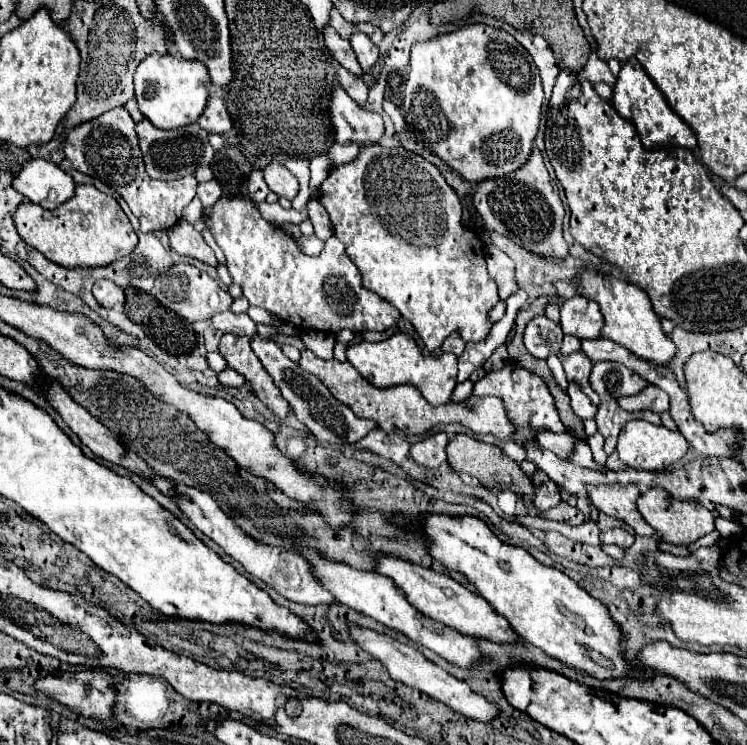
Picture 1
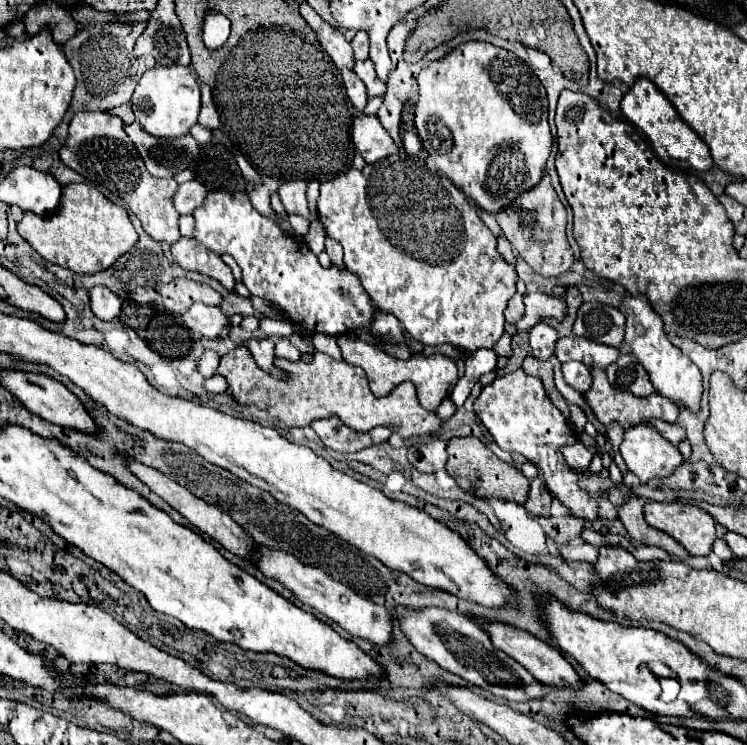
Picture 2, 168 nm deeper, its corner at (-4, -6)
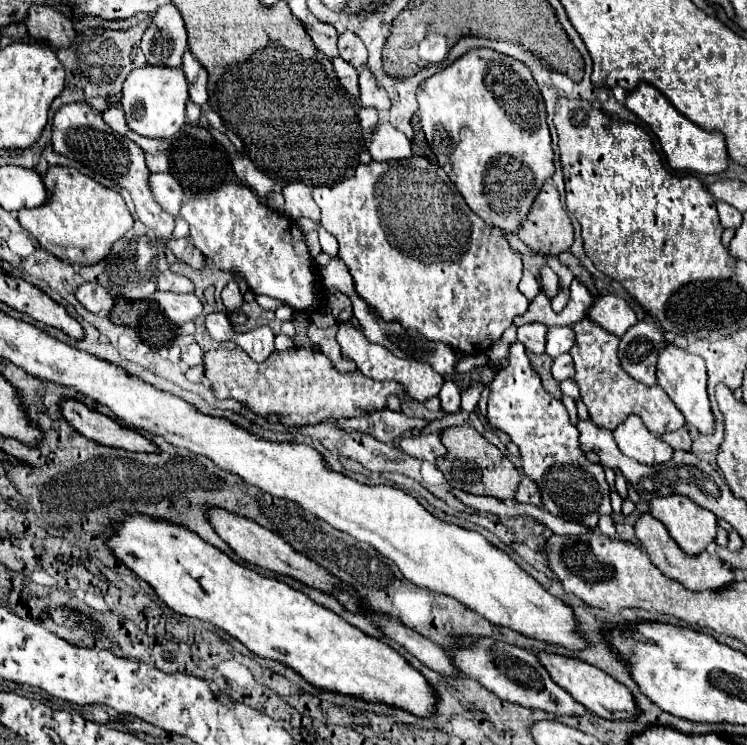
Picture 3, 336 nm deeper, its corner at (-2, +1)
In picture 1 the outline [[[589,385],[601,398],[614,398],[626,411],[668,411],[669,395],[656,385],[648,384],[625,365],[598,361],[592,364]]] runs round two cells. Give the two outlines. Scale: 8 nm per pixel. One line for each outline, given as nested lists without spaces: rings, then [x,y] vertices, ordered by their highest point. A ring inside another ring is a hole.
[[[598,361],[592,364],[589,385],[601,398],[614,398],[638,395],[647,387],[641,375],[637,375],[625,365],[615,362]]]
[[[649,384],[638,395],[618,398],[618,403],[626,411],[650,410],[662,414],[663,411],[668,411],[669,395],[656,385]]]

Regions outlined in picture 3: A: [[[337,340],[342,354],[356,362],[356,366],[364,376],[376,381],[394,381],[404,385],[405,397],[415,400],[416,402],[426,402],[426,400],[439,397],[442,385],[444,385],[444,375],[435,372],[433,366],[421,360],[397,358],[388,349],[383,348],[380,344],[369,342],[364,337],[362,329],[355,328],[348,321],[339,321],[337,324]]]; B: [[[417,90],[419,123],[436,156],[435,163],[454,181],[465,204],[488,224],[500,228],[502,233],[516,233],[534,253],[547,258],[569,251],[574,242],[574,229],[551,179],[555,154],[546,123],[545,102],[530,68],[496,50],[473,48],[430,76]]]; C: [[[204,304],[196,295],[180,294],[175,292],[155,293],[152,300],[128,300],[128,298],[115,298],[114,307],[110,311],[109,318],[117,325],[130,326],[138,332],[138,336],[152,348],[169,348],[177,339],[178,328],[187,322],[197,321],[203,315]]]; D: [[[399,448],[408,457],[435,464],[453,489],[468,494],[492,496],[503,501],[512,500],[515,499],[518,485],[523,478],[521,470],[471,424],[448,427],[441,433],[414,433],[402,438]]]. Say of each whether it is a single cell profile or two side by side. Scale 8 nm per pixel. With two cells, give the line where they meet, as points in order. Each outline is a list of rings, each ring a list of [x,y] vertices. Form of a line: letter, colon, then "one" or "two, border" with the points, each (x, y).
A: one
B: two, border (550, 179), (548, 178), (539, 188), (527, 214), (516, 228), (516, 233)
C: two, border (154, 298), (164, 314), (178, 327)
D: two, border (440, 433), (440, 441), (446, 451), (435, 463)

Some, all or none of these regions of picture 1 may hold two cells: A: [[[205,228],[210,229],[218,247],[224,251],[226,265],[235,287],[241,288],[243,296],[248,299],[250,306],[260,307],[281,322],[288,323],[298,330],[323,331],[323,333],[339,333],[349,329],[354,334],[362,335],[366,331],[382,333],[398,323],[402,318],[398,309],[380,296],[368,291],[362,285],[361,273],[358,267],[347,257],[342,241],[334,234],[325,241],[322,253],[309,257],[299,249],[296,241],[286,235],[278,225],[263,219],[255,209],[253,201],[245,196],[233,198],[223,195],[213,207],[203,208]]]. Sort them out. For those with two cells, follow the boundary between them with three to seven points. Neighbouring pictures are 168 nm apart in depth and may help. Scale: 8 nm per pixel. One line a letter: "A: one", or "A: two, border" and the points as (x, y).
A: one

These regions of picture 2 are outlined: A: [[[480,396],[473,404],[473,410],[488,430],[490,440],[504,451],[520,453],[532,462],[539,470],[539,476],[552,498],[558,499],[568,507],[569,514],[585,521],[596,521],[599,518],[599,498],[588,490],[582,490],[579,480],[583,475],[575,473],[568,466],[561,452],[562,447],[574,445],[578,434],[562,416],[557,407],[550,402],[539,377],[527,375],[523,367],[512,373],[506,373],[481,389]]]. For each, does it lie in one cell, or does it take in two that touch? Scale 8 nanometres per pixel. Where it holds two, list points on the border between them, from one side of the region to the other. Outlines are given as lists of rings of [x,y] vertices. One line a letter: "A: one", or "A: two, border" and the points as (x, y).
A: one

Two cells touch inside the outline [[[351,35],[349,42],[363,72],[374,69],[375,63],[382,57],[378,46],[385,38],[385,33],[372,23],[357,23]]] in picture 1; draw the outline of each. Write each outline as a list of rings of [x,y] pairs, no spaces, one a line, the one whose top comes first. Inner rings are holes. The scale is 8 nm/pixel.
[[[357,23],[356,28],[367,37],[370,37],[370,40],[372,40],[376,46],[379,46],[385,38],[385,33],[382,32],[382,29],[372,23]]]
[[[356,27],[351,35],[349,42],[363,72],[369,68],[374,69],[375,63],[382,57],[379,53],[379,47],[370,40],[370,37],[358,31]]]

